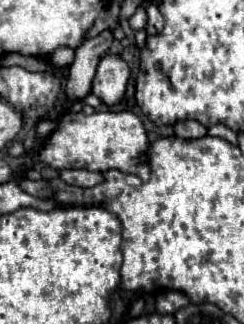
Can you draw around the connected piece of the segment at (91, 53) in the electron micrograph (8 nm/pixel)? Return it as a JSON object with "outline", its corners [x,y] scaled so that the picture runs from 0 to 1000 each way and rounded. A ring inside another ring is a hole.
{"outline":[[[430,90],[422,102],[357,120],[316,157],[307,188],[283,207],[275,244],[275,299],[291,312],[365,293],[365,256],[381,250],[381,219],[398,213],[406,176],[422,176],[463,133],[463,102]]]}

